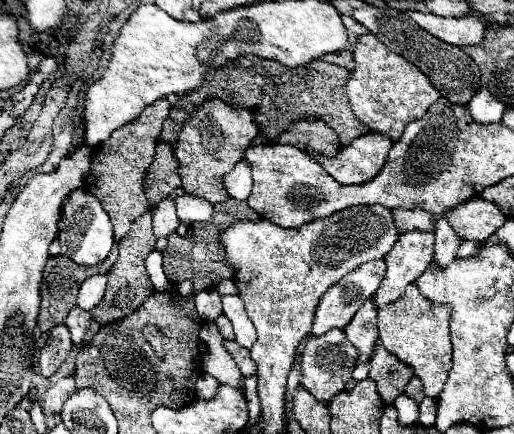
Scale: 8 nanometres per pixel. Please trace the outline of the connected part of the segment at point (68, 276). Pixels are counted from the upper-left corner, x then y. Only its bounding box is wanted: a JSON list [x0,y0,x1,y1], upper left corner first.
[37,247,117,331]

